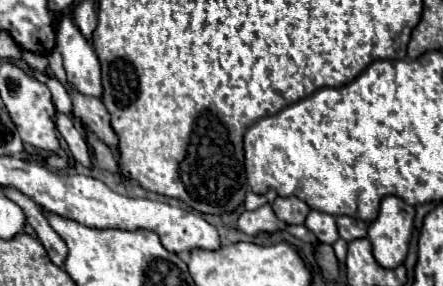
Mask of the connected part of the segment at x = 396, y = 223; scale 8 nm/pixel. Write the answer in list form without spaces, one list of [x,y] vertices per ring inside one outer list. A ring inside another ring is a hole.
[[[385,196],[375,222],[369,224],[367,238],[373,244],[373,256],[383,268],[399,266],[409,250],[415,208],[397,196]]]

